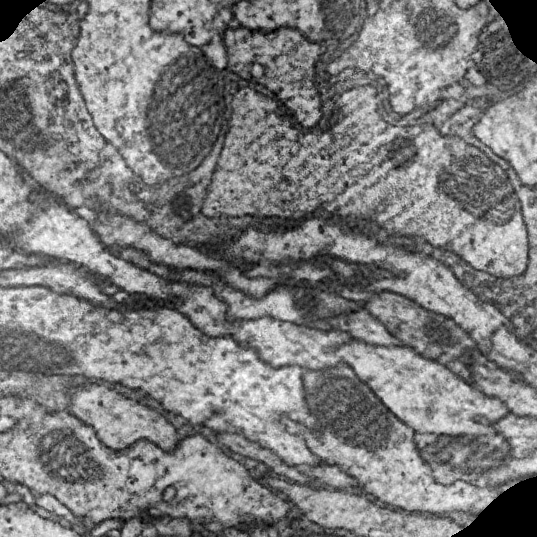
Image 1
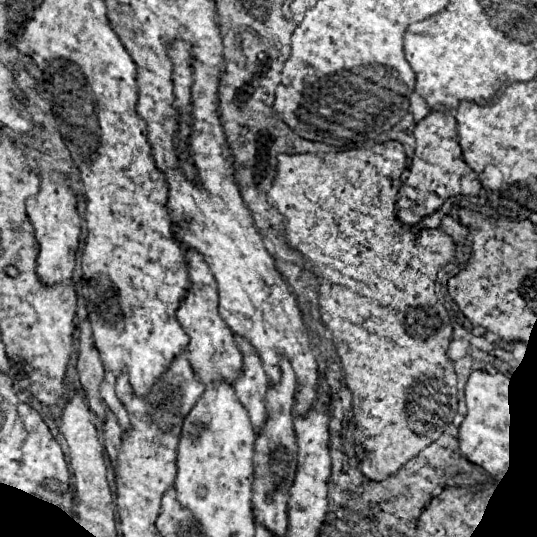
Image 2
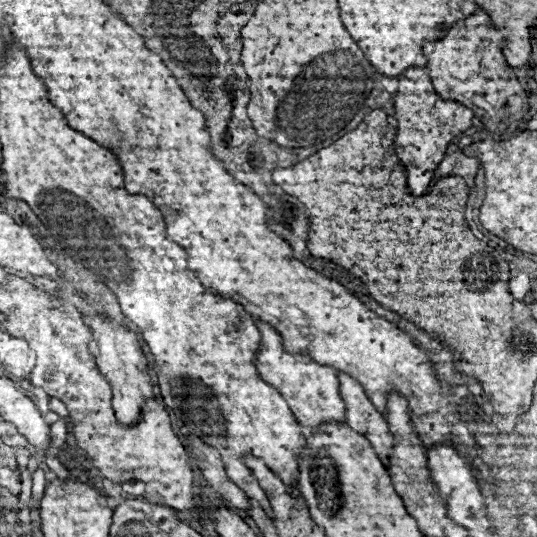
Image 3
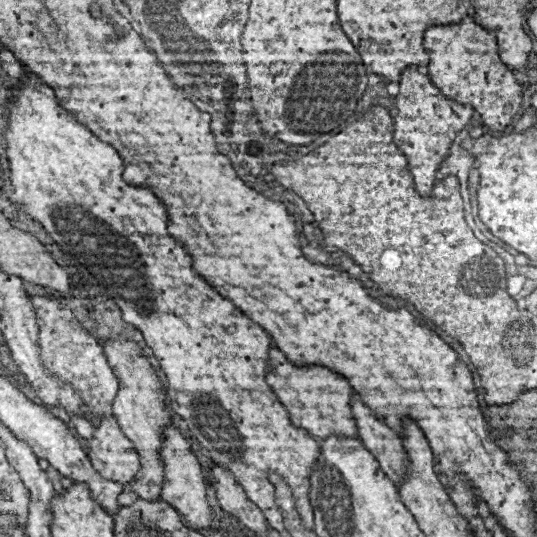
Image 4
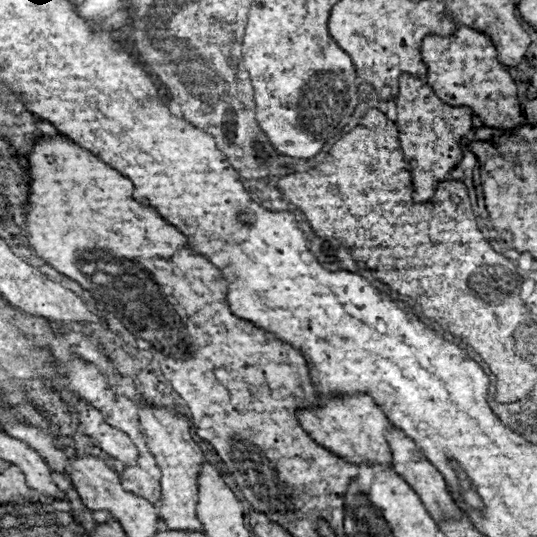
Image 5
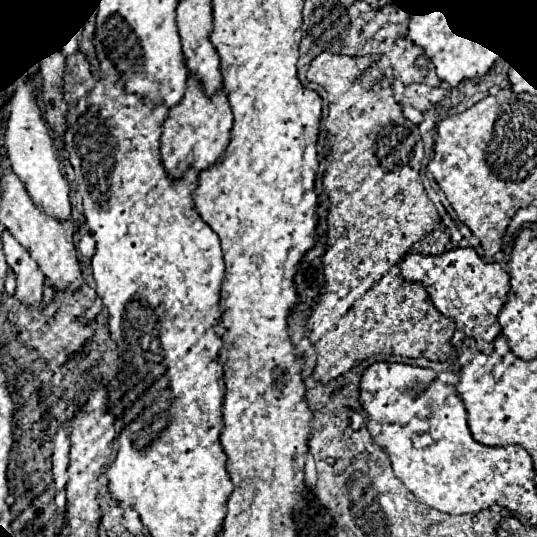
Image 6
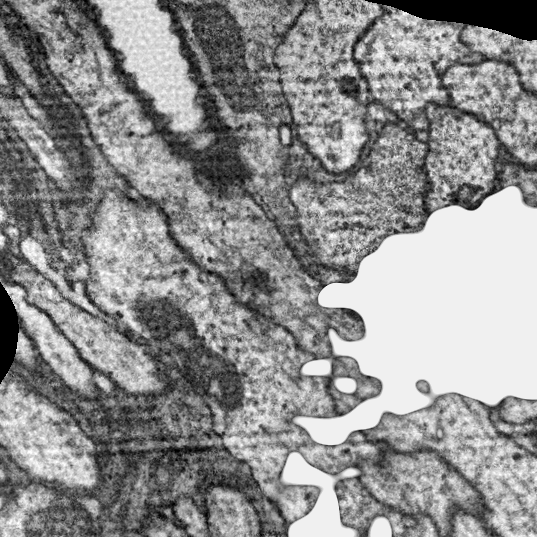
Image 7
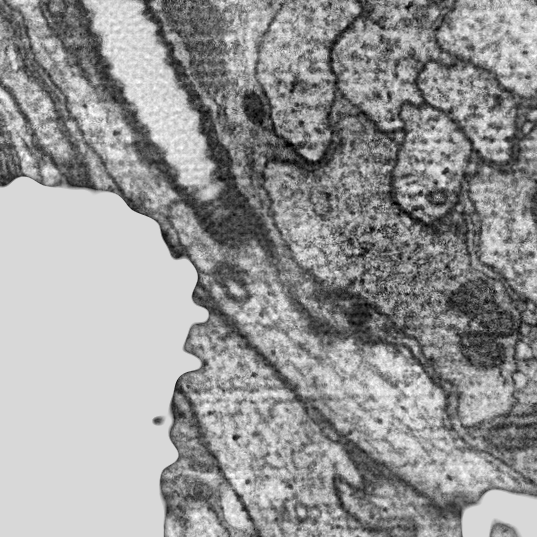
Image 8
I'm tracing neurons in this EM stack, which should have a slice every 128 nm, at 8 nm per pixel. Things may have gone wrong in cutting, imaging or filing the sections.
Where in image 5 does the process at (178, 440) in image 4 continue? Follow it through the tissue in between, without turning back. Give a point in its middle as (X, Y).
(223, 517)

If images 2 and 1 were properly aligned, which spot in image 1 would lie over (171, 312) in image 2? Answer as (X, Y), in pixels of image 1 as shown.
(277, 368)

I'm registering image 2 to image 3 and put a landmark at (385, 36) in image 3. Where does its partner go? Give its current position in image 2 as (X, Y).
(435, 71)

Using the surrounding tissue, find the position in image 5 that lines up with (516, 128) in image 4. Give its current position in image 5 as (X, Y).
(519, 129)

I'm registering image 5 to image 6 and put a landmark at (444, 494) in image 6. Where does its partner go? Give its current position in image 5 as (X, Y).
(264, 16)

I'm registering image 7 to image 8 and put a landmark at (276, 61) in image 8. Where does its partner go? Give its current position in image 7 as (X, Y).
(299, 68)

